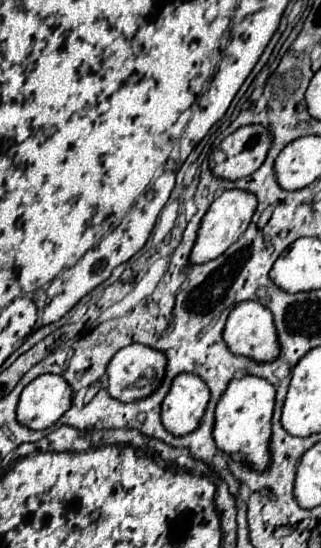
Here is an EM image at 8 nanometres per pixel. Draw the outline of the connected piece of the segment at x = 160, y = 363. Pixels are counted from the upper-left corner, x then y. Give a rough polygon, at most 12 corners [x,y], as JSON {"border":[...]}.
{"border":[[132,343],[108,365],[108,393],[122,403],[150,397],[168,359]]}

